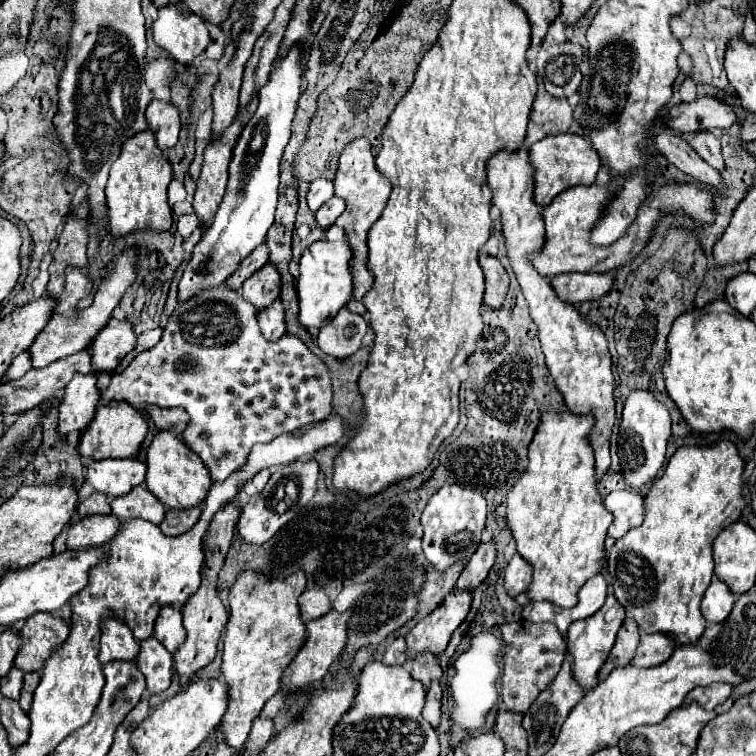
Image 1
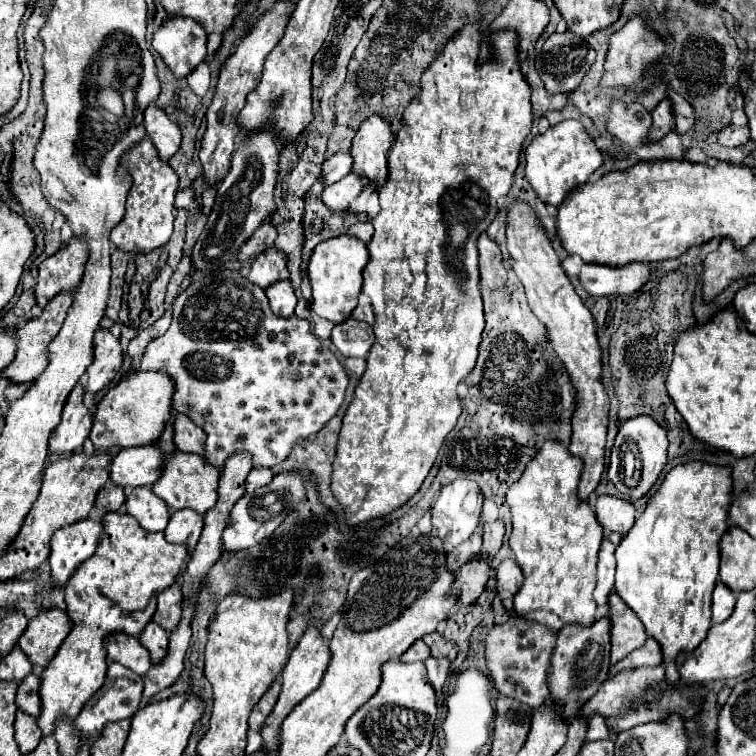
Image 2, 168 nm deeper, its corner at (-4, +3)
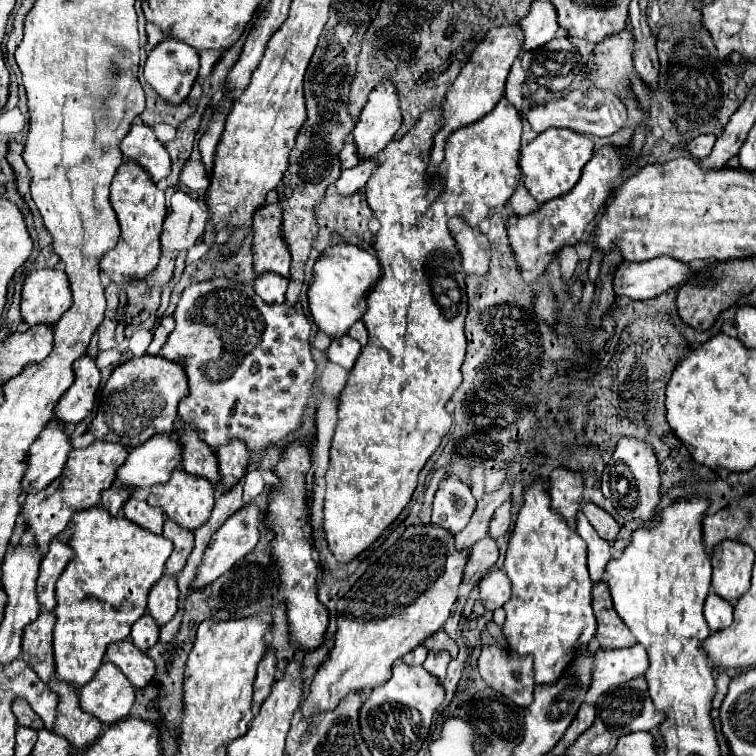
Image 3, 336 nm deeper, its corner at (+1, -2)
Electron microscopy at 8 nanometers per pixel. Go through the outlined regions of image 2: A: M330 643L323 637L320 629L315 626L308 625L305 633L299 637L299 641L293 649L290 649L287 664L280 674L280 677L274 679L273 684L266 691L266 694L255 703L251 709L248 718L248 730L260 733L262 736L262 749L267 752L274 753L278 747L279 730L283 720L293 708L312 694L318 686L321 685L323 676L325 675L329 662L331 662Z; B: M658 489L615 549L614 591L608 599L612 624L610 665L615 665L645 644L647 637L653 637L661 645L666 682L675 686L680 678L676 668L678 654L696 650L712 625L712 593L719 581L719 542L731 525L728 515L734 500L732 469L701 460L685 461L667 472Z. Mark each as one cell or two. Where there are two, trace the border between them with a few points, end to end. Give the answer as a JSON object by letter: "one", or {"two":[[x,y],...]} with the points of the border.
{"A":{"two":[[280,677],[281,684],[278,697],[260,732]]},"B":{"two":[[614,591],[617,592],[621,600],[634,613],[648,636]]}}

